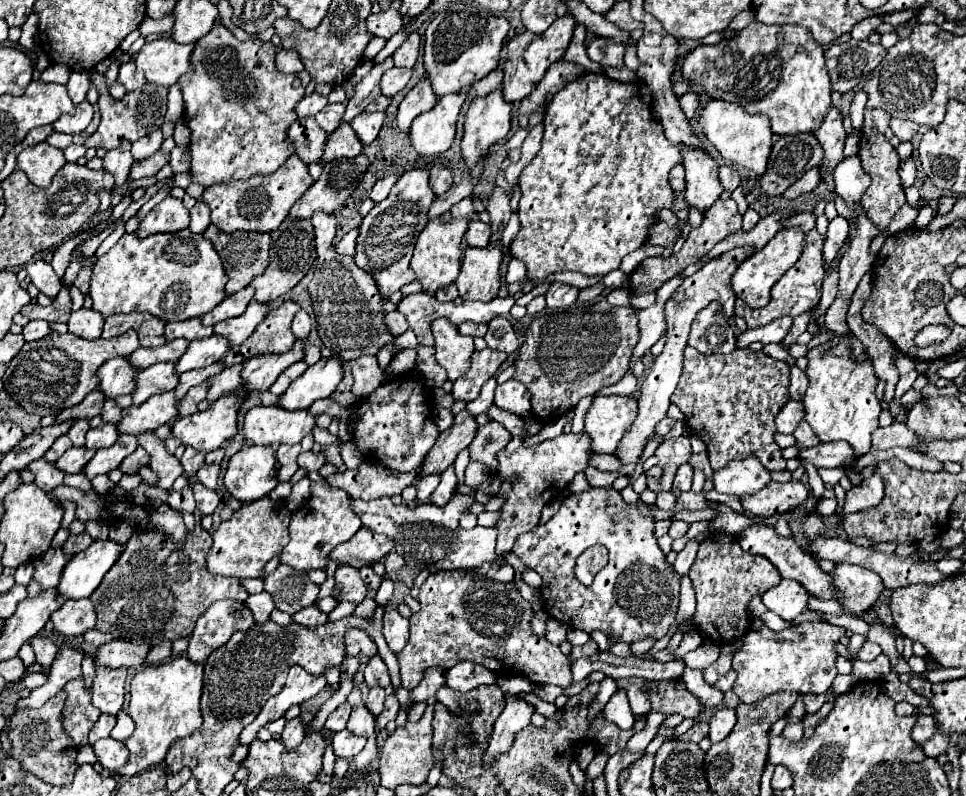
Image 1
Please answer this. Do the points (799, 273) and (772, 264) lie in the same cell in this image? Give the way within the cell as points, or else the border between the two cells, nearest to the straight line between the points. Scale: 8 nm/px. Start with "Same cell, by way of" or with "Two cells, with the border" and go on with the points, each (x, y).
Two cells, with the border (736, 297), (743, 300), (753, 309), (767, 306), (771, 300), (772, 288), (796, 264), (798, 258), (802, 255), (806, 233)

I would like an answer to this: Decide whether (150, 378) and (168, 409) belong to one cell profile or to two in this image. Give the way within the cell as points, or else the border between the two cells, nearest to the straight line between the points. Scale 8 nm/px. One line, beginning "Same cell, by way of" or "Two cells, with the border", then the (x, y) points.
Two cells, with the border (133, 405), (144, 404), (144, 402), (146, 402), (146, 400), (149, 400), (152, 396), (157, 396), (163, 394), (164, 392), (175, 391)

